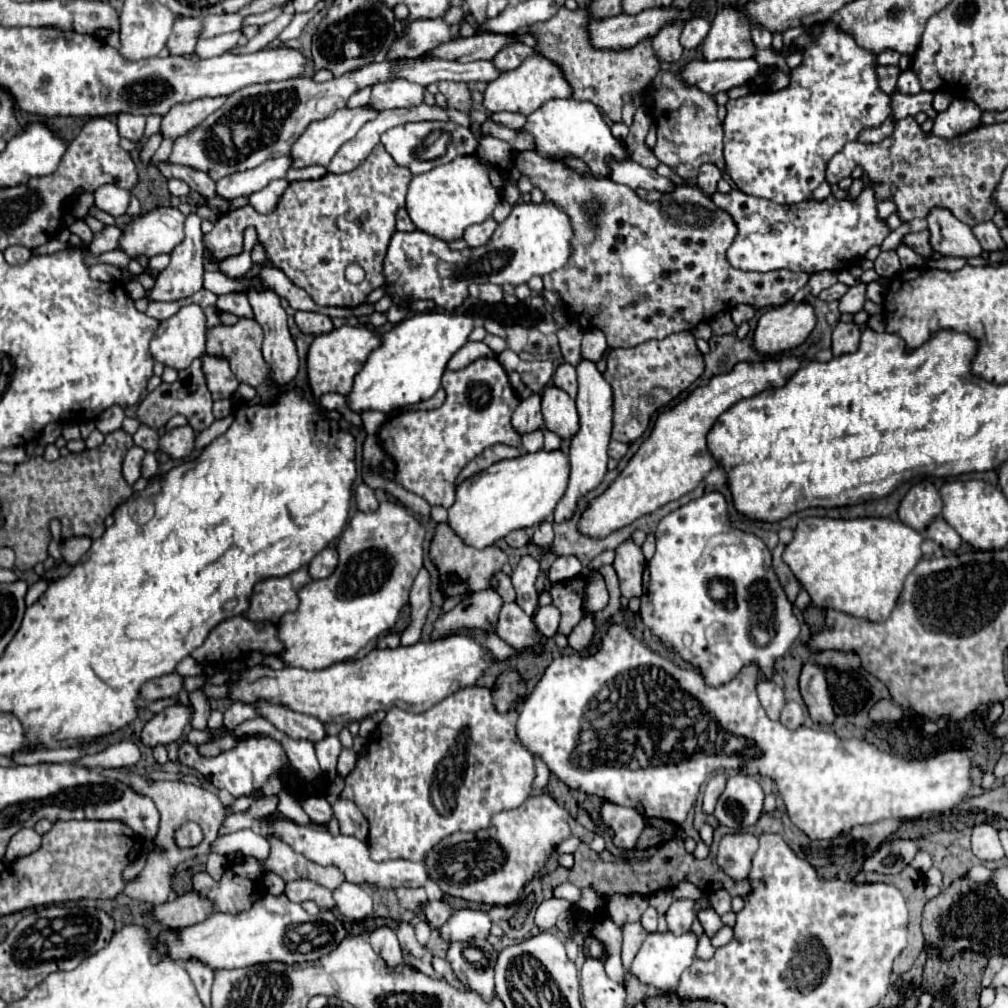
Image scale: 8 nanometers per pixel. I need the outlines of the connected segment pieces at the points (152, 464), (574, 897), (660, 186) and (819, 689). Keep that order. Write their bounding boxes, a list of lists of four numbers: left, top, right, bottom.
[[141,452,157,478],[553,884,581,904],[611,160,675,194],[799,662,835,724]]

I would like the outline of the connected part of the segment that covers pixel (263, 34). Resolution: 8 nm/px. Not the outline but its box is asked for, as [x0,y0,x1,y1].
[233,12,295,54]

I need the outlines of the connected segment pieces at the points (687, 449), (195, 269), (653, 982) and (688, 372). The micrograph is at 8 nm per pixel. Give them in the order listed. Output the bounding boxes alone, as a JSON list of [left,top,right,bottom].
[[577,356,801,538],[149,212,203,302],[631,932,697,990],[603,332,703,442]]

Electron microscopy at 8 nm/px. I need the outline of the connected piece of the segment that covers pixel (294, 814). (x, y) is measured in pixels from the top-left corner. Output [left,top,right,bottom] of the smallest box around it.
[277,791,311,825]

